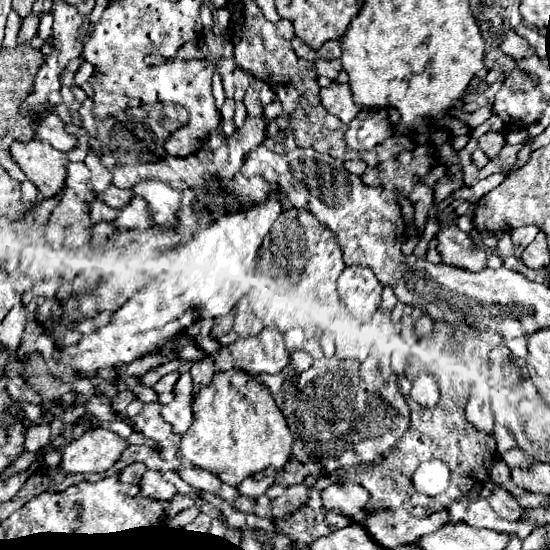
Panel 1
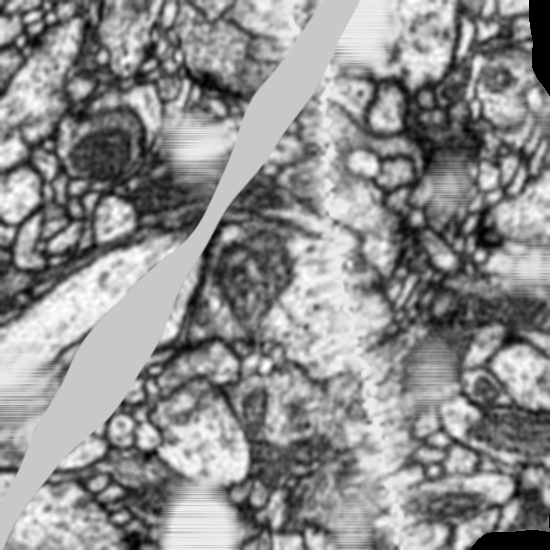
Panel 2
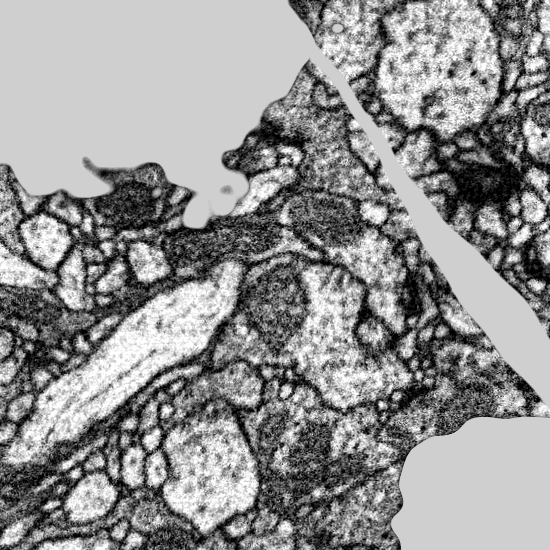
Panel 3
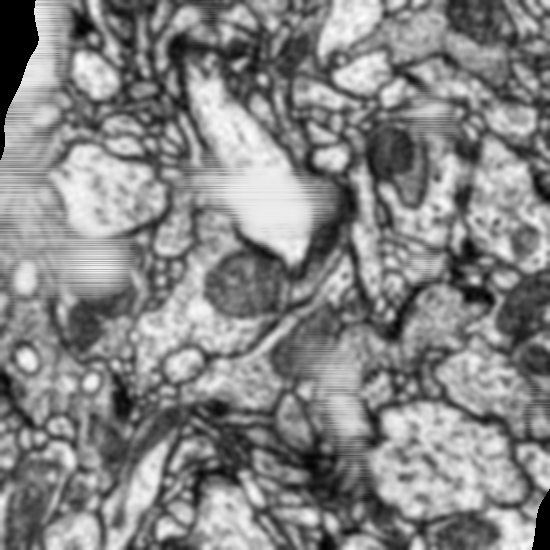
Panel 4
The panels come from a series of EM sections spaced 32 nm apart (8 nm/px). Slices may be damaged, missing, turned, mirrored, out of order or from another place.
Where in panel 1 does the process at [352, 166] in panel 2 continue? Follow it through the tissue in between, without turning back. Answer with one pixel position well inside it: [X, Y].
[356, 167]

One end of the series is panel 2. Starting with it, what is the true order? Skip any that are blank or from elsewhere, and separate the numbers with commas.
2, 3, 4, 1

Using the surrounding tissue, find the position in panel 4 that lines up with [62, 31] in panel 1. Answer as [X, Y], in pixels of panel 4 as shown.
[516, 113]

